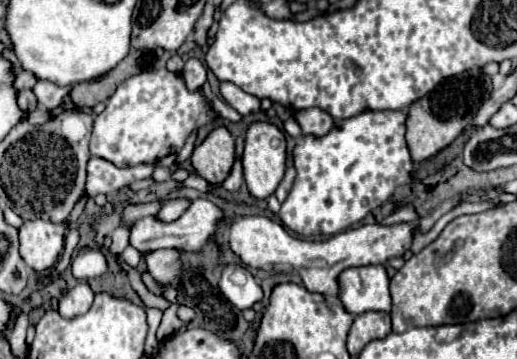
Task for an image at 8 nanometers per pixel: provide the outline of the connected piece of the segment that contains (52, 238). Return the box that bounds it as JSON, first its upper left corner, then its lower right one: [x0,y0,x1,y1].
[19,219,65,273]

